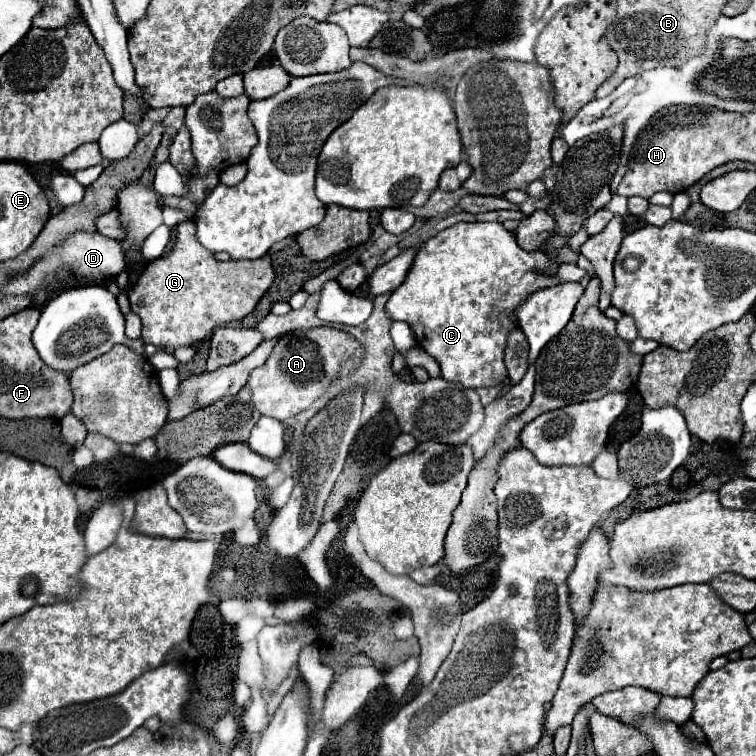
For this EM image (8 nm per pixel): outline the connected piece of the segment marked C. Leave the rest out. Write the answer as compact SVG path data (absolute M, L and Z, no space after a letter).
M458 222L428 238L416 252L406 280L392 292L386 314L392 320L404 320L416 334L418 344L434 356L442 368L442 378L460 382L466 388L490 388L506 378L504 348L506 336L516 326L514 308L532 292L556 286L560 280L548 272L556 268L540 250L526 252L518 246L512 232L500 222Z

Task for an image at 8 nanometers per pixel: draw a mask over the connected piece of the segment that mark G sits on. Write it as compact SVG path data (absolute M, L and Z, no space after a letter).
M186 220L176 226L176 244L170 254L152 260L134 288L126 286L126 274L120 274L116 282L128 294L132 310L142 318L142 340L158 348L178 348L192 346L210 336L214 328L248 316L274 282L274 270L270 256L218 262L198 242L196 224Z

